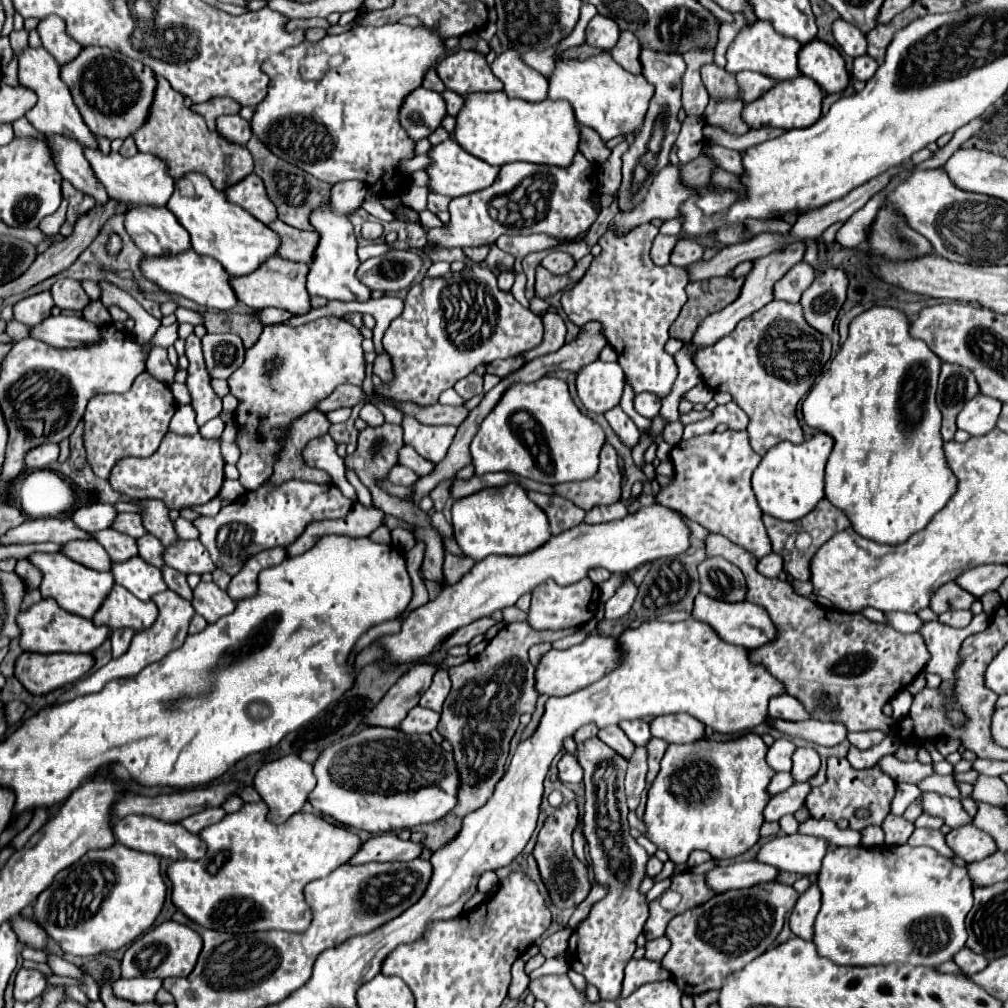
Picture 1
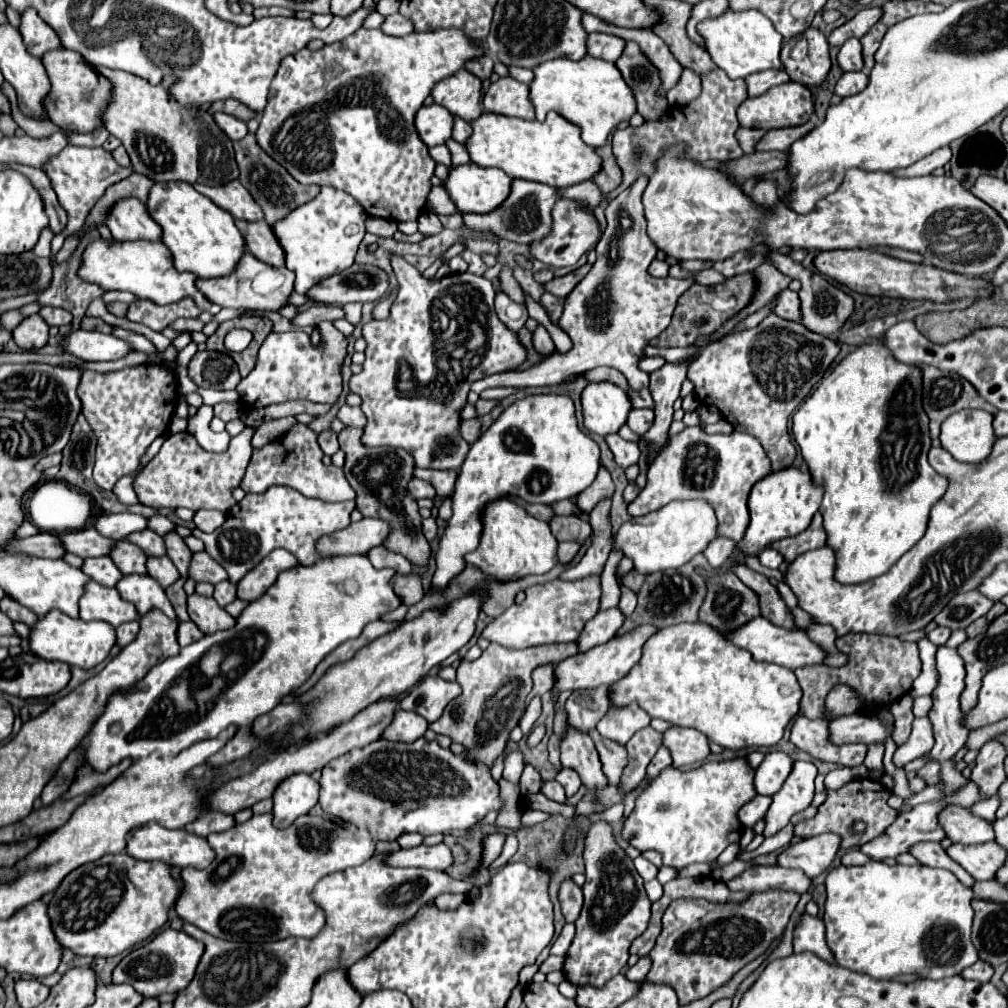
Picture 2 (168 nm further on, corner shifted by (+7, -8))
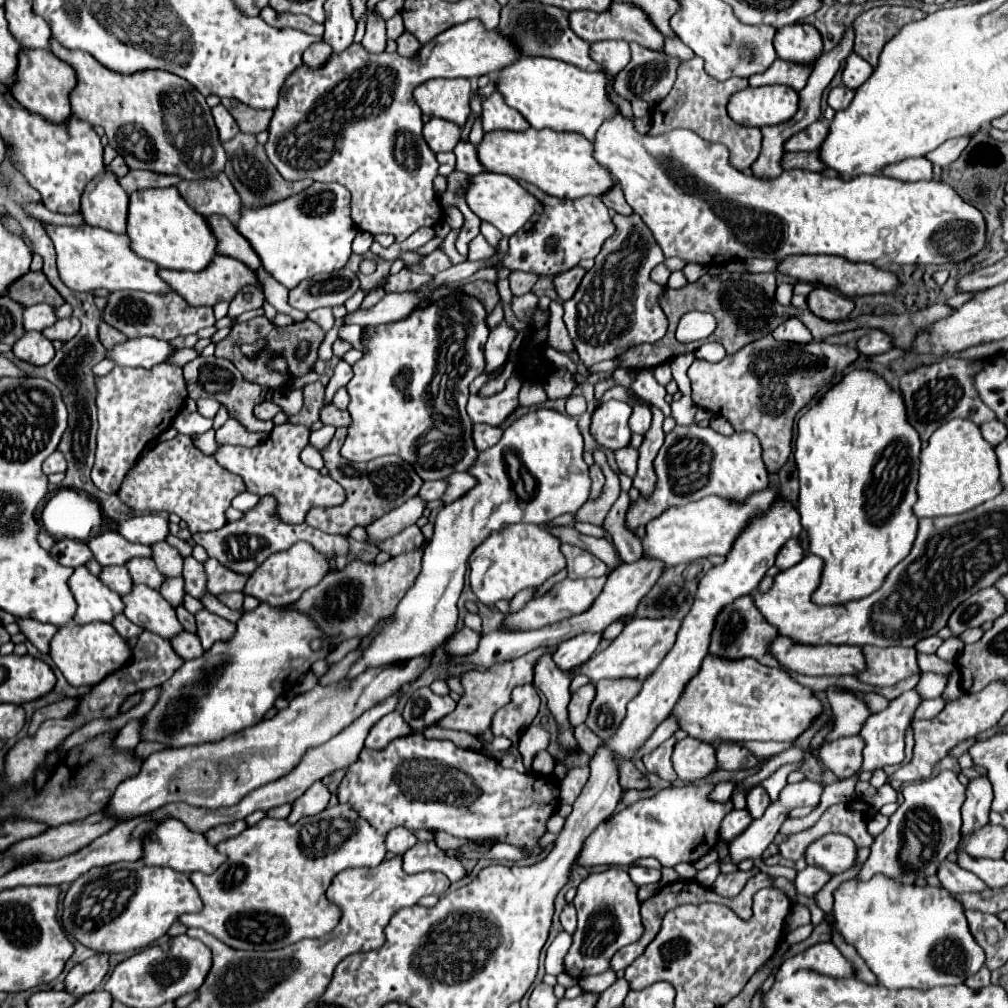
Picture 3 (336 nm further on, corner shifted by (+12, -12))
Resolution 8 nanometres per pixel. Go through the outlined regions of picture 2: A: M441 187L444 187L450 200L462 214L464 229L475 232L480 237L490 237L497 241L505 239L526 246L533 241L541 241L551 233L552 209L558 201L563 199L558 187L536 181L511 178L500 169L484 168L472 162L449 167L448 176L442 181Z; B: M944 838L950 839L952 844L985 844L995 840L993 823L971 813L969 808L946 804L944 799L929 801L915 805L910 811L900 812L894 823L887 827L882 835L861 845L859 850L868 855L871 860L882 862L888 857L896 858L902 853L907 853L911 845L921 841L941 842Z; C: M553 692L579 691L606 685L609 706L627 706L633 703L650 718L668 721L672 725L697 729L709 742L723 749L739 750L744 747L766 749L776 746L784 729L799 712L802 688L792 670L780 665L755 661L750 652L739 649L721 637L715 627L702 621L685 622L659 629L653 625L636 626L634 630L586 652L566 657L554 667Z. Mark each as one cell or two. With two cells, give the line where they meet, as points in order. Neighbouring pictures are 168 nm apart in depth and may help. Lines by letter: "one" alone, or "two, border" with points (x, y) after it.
A: two, border (511, 178), (508, 195), (497, 207), (487, 212), (465, 212), (462, 214)
B: two, border (946, 804), (937, 816), (938, 823), (946, 837)
C: two, border (659, 630), (641, 647), (641, 656), (637, 663), (620, 679), (608, 686)

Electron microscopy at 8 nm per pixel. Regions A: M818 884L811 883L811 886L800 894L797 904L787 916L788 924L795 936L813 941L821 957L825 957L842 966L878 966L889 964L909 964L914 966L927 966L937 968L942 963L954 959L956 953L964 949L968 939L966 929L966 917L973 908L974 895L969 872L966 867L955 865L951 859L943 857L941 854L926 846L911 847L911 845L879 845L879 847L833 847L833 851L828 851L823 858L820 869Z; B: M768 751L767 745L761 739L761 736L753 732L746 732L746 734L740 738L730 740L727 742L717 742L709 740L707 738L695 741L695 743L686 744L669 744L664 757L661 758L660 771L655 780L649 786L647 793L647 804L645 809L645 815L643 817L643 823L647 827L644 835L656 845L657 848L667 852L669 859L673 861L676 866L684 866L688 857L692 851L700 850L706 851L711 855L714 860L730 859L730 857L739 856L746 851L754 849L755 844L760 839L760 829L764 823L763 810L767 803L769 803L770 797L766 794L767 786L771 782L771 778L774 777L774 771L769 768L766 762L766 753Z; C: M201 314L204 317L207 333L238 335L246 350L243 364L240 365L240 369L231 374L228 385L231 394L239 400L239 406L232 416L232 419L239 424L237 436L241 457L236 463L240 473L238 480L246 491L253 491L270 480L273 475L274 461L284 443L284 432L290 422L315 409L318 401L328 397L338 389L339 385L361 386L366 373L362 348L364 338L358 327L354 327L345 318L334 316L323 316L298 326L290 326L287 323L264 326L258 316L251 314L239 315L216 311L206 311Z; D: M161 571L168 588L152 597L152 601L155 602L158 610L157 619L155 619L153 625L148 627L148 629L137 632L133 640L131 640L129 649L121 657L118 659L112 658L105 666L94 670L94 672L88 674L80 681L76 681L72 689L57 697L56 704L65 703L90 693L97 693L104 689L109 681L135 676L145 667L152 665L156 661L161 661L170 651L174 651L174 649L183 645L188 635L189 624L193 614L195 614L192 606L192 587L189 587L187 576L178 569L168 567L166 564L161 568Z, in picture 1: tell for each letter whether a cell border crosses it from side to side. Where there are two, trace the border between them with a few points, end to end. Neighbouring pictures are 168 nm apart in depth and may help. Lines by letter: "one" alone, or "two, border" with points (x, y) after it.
A: two, border (818, 884), (817, 886), (821, 893), (821, 904), (813, 924), (812, 940)
B: one
C: two, border (264, 326), (256, 343), (246, 350)
D: two, border (168, 588), (178, 596), (191, 602)

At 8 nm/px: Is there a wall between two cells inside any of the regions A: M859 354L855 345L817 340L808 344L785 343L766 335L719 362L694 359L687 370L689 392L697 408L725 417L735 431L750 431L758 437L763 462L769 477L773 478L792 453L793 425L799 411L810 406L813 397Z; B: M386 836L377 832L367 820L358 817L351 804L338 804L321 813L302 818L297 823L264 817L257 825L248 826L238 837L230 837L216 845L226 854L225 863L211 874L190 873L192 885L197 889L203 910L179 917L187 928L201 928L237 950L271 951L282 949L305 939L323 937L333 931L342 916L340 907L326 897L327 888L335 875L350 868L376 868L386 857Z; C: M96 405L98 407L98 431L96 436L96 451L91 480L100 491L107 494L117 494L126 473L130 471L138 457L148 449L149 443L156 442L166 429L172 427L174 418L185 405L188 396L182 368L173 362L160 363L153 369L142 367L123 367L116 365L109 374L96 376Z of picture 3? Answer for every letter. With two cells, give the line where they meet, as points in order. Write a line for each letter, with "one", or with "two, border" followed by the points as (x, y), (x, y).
A: one
B: one
C: one

